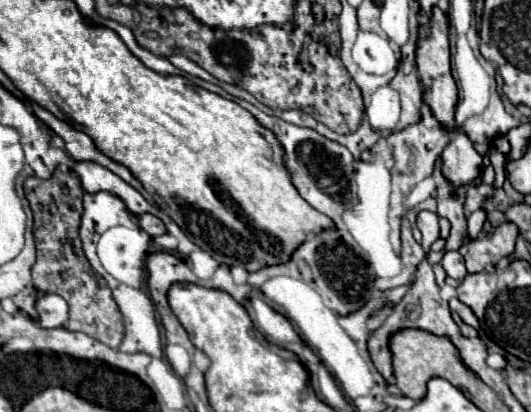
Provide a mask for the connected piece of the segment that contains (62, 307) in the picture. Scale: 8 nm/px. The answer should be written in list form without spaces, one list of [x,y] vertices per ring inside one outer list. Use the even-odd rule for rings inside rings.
[[[39,293],[37,297],[37,313],[39,313],[39,325],[43,329],[55,329],[63,327],[67,321],[67,303],[59,295],[51,293]]]

